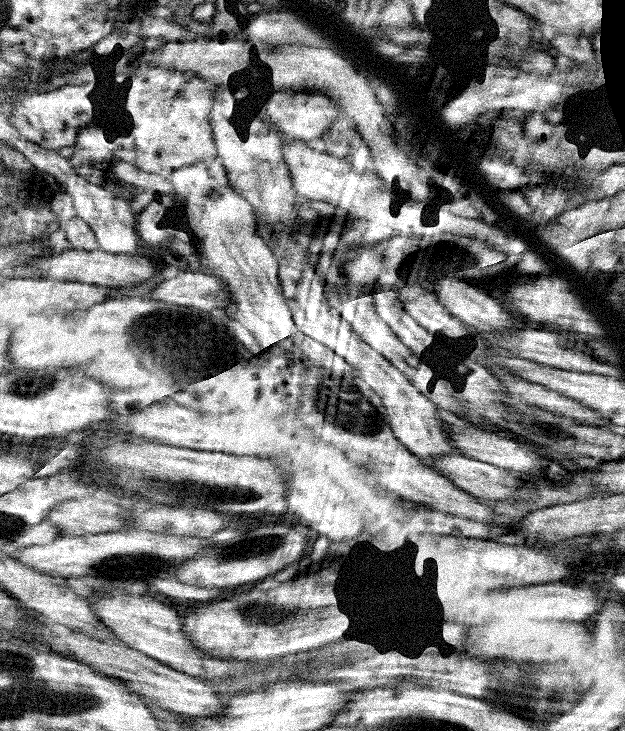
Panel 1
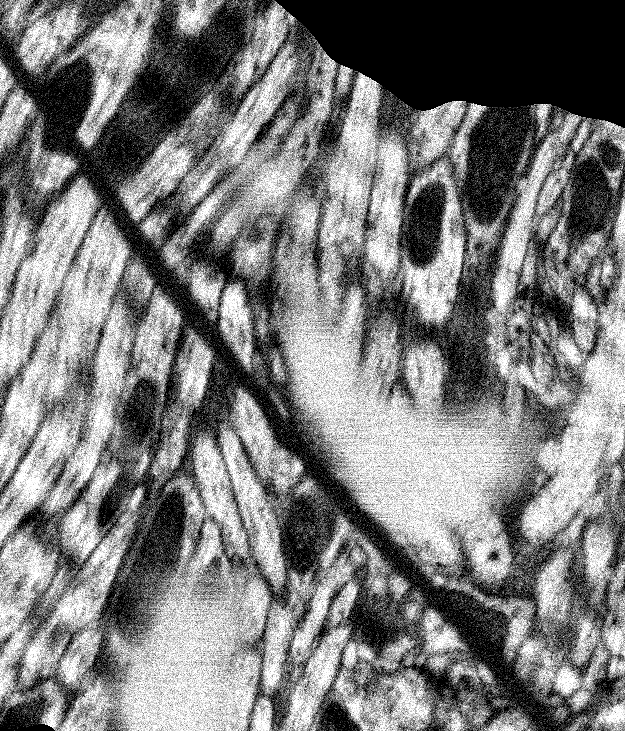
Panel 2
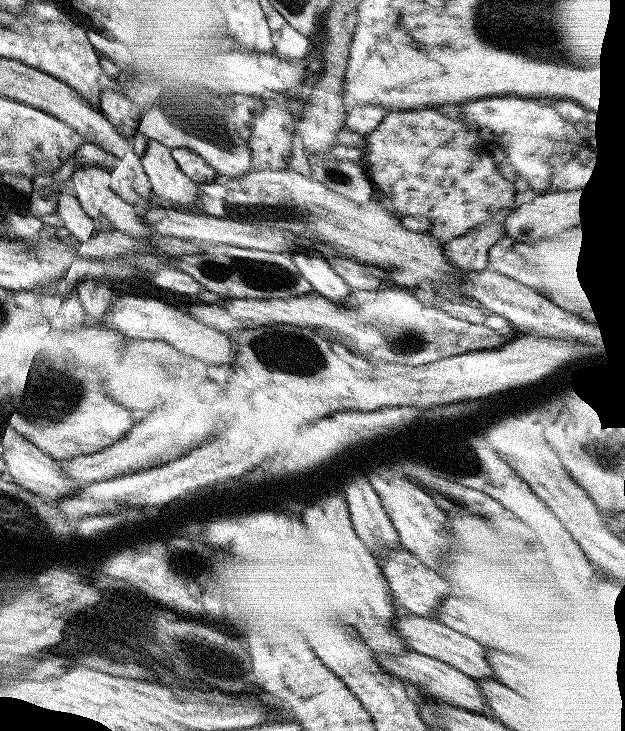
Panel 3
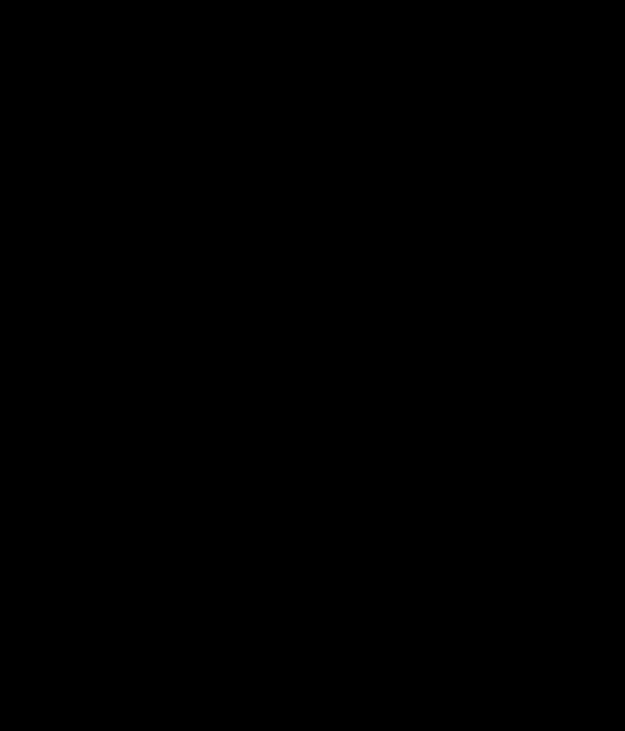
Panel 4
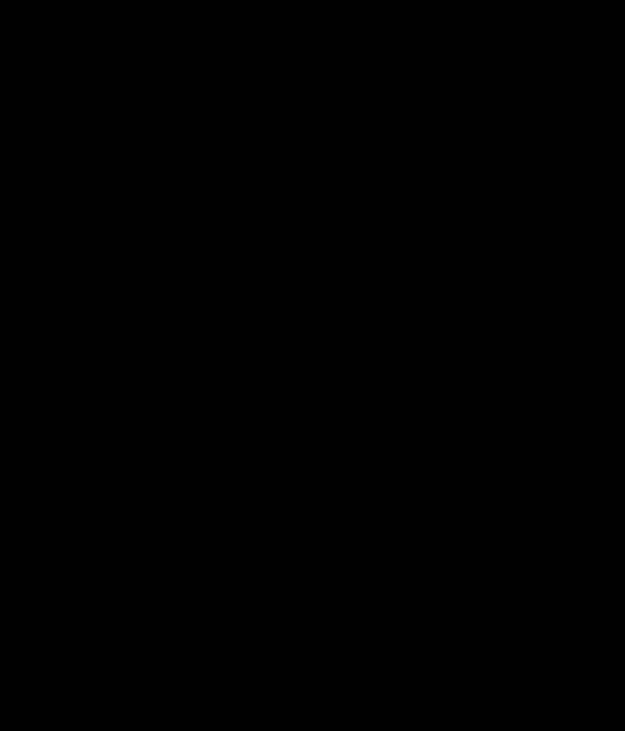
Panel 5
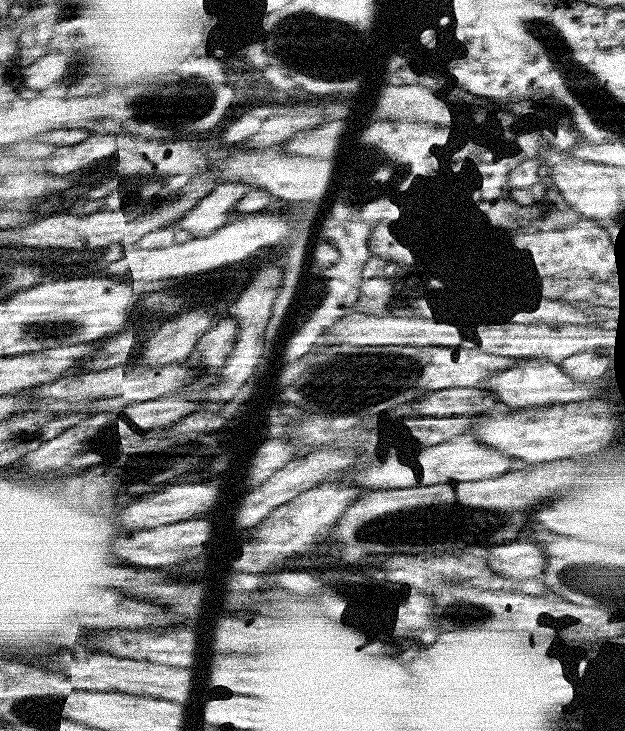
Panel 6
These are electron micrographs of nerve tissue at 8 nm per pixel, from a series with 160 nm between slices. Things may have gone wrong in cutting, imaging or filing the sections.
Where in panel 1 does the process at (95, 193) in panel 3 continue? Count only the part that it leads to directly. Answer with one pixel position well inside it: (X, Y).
(226, 232)

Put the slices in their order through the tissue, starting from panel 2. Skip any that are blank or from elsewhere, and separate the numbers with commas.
2, 6, 1, 3

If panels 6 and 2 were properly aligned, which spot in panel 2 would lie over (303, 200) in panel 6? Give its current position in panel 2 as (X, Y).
(513, 518)

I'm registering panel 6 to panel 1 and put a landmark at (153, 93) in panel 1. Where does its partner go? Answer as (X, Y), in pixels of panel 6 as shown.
(401, 136)

